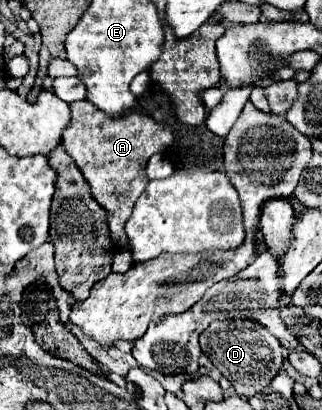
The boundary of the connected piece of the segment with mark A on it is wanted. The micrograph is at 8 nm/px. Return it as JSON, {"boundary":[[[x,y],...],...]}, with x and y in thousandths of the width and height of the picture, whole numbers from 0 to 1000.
{"boundary":[[[276,244],[227,249],[220,273],[227,283],[220,302],[202,312],[196,356],[208,376],[245,400],[245,415],[283,454],[289,483],[332,512],[345,580],[370,595],[388,595],[388,541],[407,527],[413,498],[463,444],[450,429],[457,390],[475,376],[506,371],[537,346],[537,312],[481,298],[463,278],[444,273],[401,273],[351,288],[314,273]]]}

